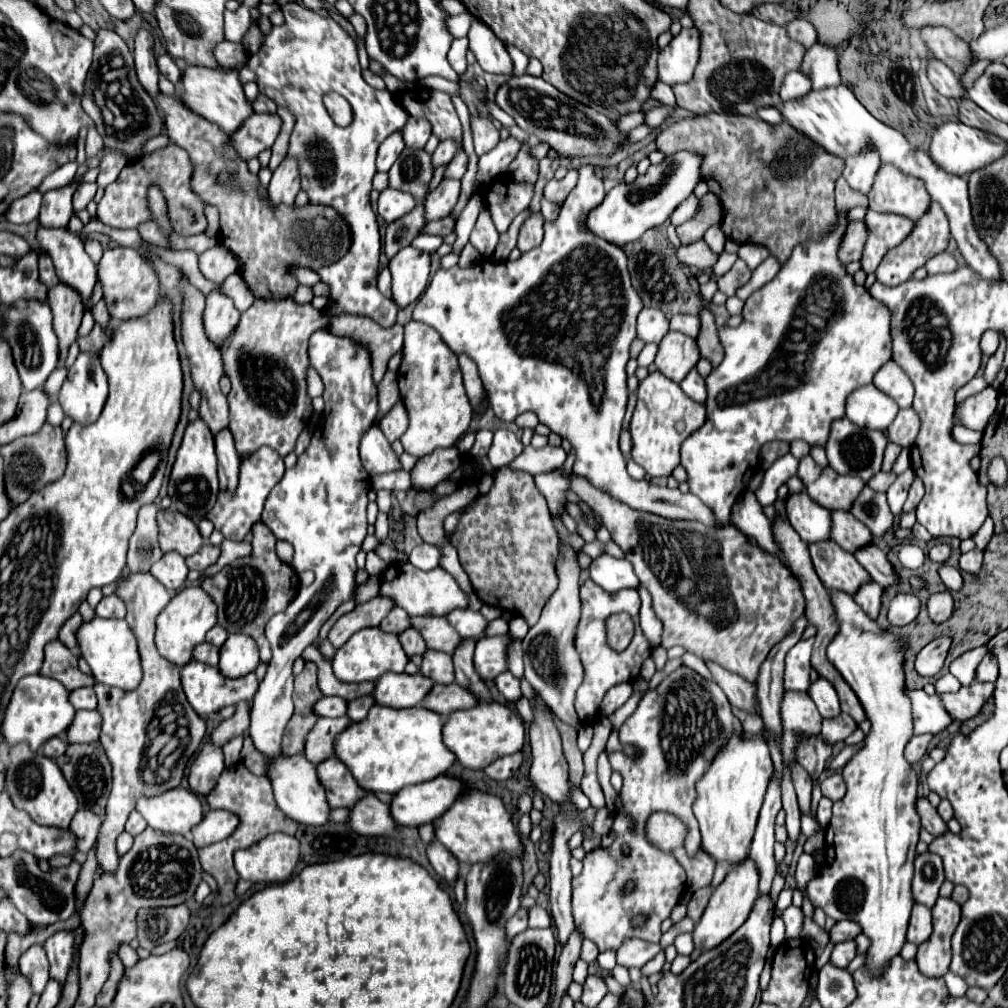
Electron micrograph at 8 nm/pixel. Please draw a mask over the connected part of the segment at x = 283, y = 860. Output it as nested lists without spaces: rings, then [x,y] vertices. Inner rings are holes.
[[[273,833],[247,849],[235,851],[235,869],[251,883],[287,881],[299,859],[299,841],[285,833]]]

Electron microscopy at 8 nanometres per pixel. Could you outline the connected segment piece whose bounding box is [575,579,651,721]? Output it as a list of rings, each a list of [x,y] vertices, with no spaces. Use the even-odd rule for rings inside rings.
[[[587,579],[581,585],[581,619],[575,631],[575,649],[581,657],[583,663],[583,683],[577,689],[577,713],[581,717],[581,721],[591,721],[595,715],[599,715],[599,703],[603,699],[603,695],[607,693],[607,689],[611,689],[617,683],[625,683],[625,681],[635,681],[639,677],[639,669],[641,663],[651,655],[651,645],[645,639],[645,635],[639,629],[639,595],[635,589],[623,589],[617,593],[607,593],[603,591],[599,585],[595,585],[591,579]],[[613,613],[629,613],[633,617],[635,623],[635,635],[633,641],[629,643],[627,649],[623,651],[615,651],[607,645],[607,617]]]

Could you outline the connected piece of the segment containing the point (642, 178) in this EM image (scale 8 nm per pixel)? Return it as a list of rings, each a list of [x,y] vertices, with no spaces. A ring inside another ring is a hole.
[[[677,151],[673,155],[665,155],[665,159],[657,165],[649,165],[645,175],[637,175],[633,183],[621,183],[613,187],[603,203],[593,209],[593,213],[587,219],[589,229],[603,237],[609,243],[615,243],[619,247],[637,241],[647,229],[659,227],[669,221],[671,213],[693,193],[701,177],[701,163],[703,155],[691,153],[691,151]]]

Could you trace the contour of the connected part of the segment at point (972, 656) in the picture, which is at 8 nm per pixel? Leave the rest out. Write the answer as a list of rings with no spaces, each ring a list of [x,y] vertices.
[[[975,647],[971,651],[965,651],[963,655],[959,655],[949,671],[959,679],[961,685],[971,685],[975,681],[975,669],[979,665],[979,661],[987,655],[987,647]]]

